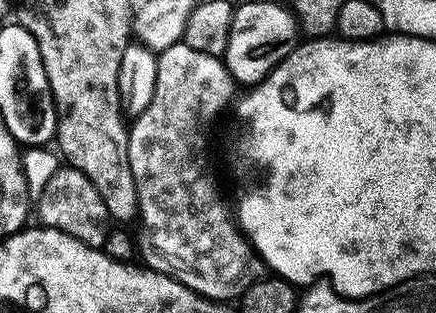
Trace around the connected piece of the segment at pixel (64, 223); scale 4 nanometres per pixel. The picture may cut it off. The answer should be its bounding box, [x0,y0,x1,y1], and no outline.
[35,167,111,247]

